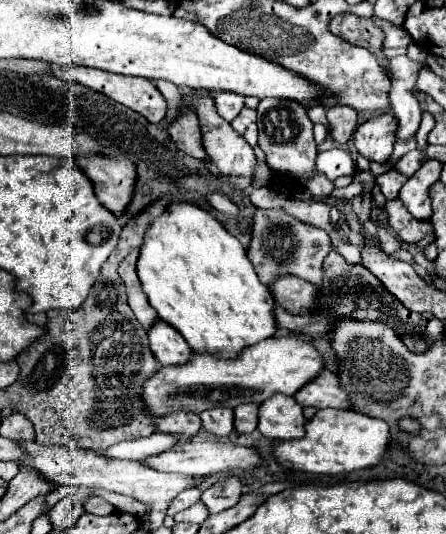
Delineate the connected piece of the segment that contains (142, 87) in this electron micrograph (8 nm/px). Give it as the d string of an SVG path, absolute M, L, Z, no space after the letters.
M51 66L51 76L57 76L61 80L73 80L79 82L91 90L97 90L105 96L109 96L111 100L139 112L141 116L145 116L149 122L161 122L165 118L167 112L167 102L161 96L161 92L155 88L155 84L151 80L145 78L135 78L135 76L119 76L113 72L103 72L103 70L95 70L95 68L79 68L79 66L67 66L67 68L59 68L59 66Z

